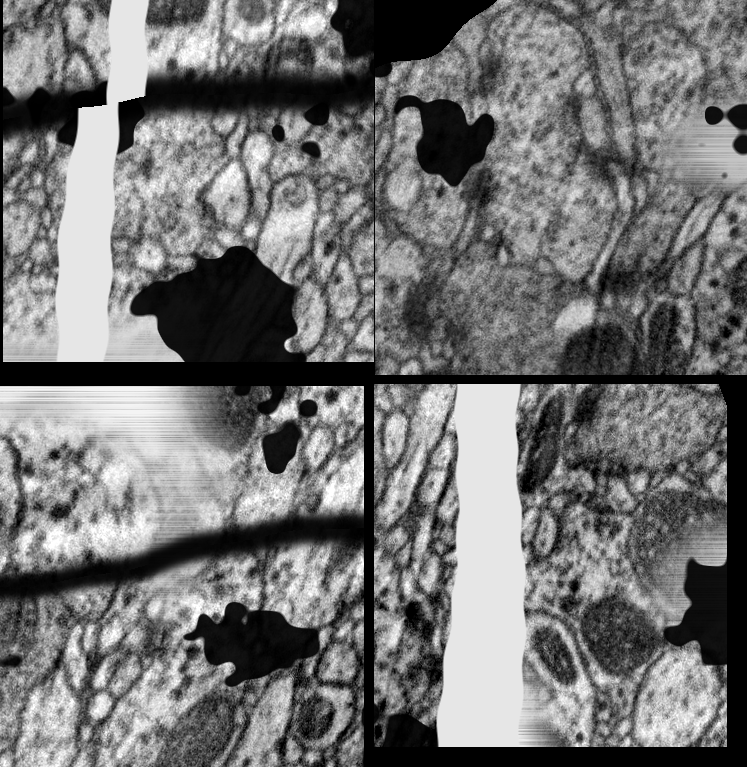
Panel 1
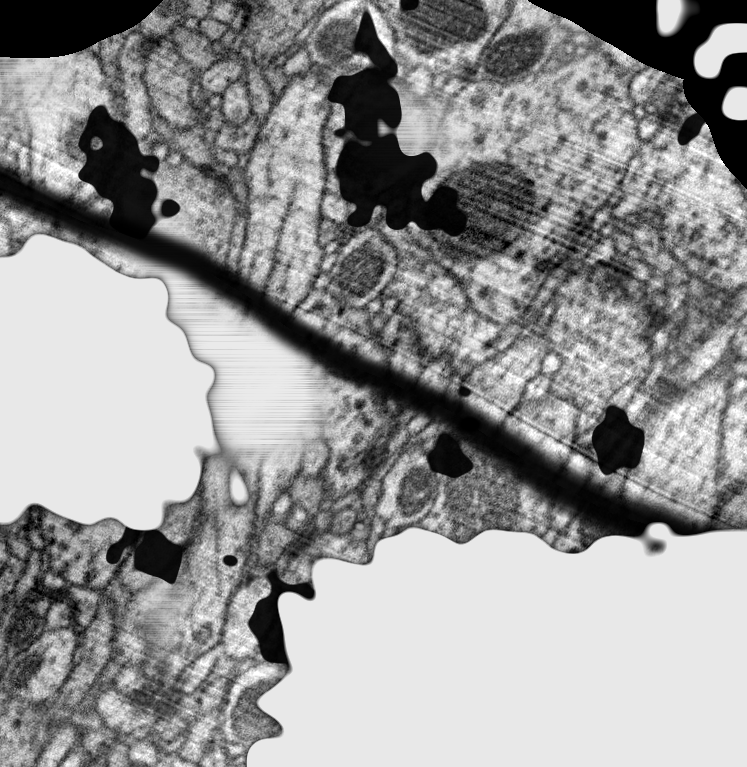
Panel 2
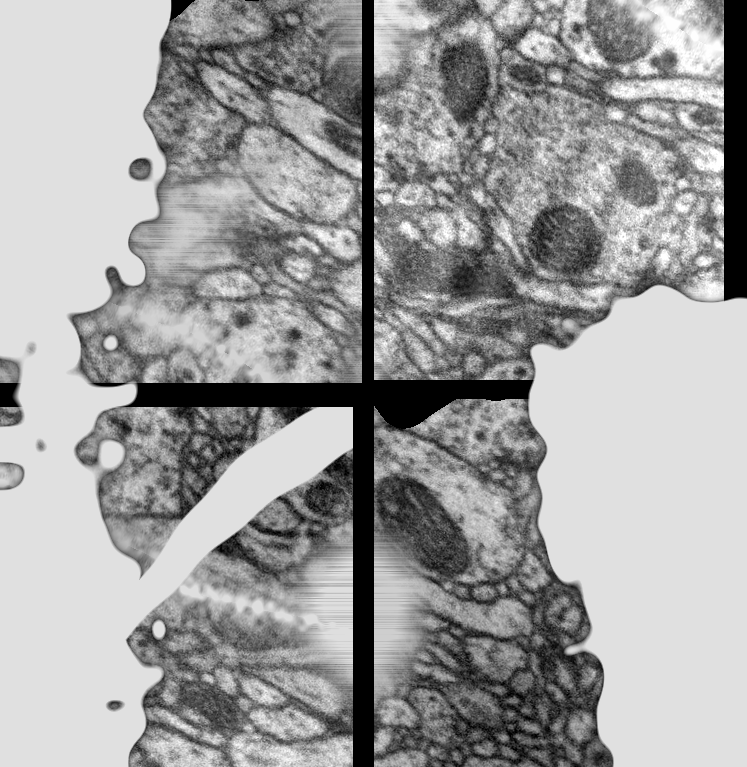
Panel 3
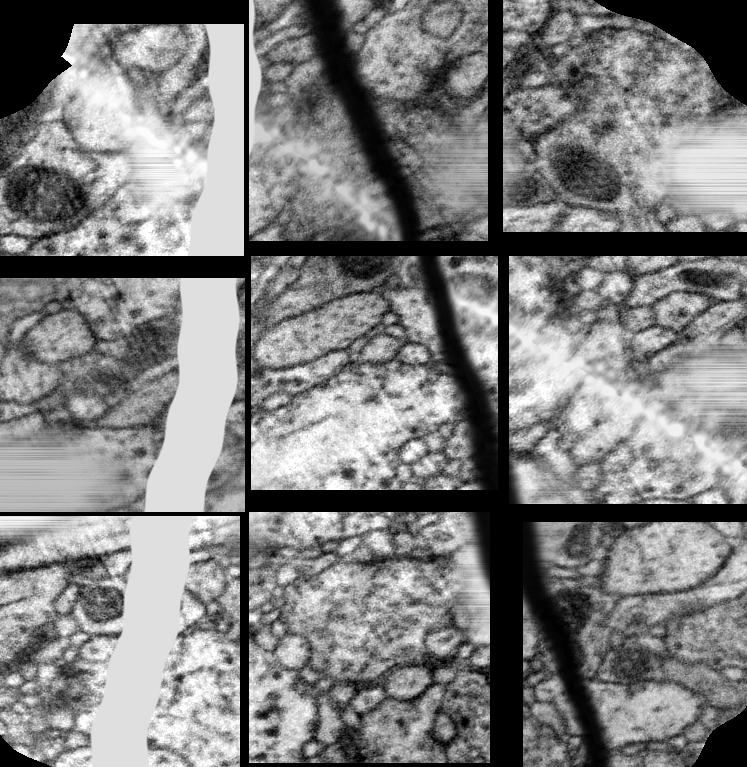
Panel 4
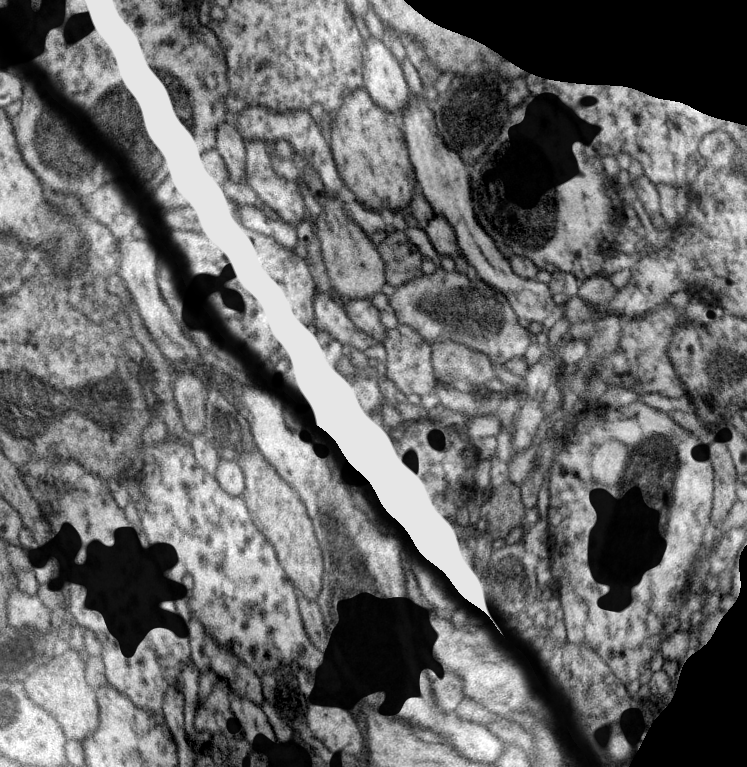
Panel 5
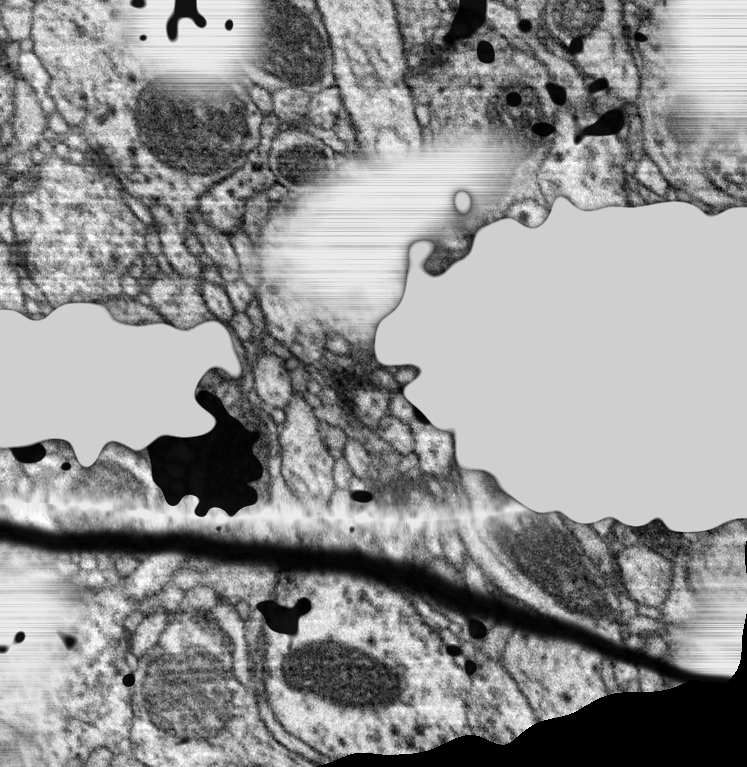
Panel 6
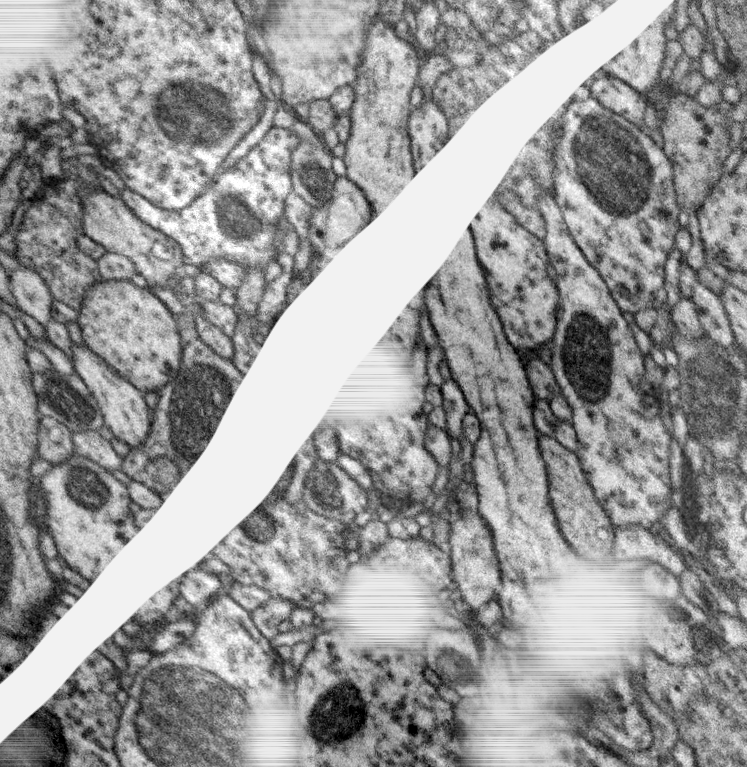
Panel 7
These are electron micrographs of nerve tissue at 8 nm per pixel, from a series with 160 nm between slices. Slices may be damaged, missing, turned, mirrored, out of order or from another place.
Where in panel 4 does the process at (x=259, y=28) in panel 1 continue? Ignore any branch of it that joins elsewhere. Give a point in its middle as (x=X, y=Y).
(x=571, y=542)

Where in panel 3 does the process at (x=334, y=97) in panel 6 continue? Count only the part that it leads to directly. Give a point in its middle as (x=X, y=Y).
(x=514, y=15)

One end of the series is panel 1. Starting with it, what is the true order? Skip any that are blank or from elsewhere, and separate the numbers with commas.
1, 4, 3, 5, 6, 2, 7

